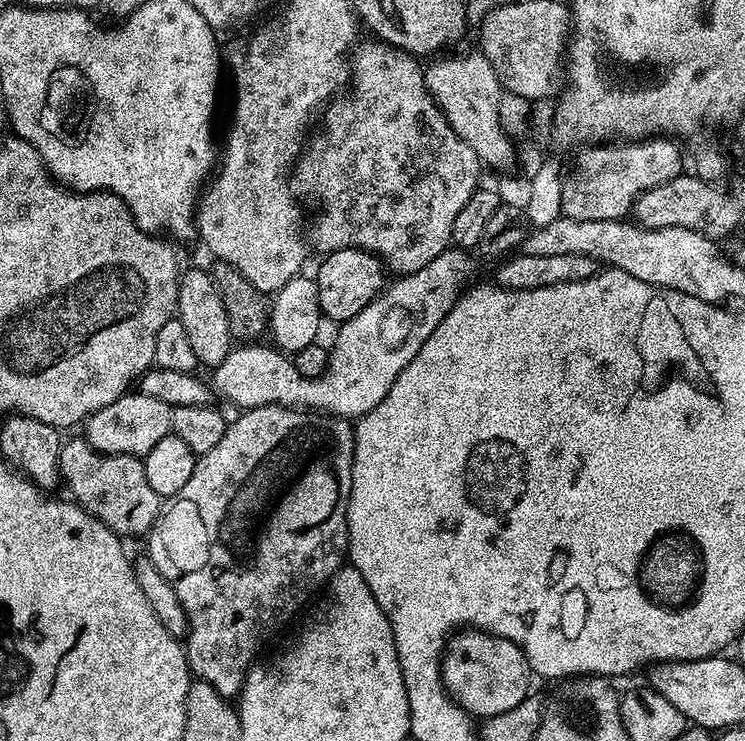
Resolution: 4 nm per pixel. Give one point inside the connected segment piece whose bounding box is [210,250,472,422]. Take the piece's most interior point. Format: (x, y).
(371, 349)

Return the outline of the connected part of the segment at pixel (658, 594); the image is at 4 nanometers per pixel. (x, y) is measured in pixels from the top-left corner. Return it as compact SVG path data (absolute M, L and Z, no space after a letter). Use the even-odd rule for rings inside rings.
M680 524L660 528L636 556L636 592L644 595L644 604L651 602L652 608L660 608L660 612L688 612L688 608L696 608L708 579L708 555L701 553L703 548L700 536L689 528L680 528ZM672 563L676 563L676 569L672 569Z

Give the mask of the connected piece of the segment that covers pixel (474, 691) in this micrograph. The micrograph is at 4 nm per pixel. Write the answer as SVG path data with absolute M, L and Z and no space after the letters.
M483 630L457 631L442 653L440 679L447 695L476 718L514 710L529 695L528 676L530 669L524 651L514 642Z

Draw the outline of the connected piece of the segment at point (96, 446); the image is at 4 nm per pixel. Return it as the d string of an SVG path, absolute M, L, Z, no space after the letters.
M138 390L126 394L110 406L98 410L89 416L82 425L83 439L96 452L106 456L147 456L162 438L166 438L172 431L172 408L166 402L158 402L158 398L143 396Z

